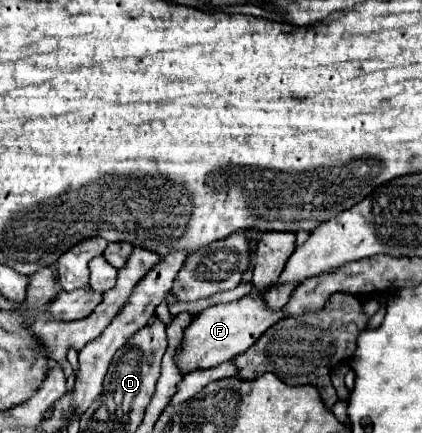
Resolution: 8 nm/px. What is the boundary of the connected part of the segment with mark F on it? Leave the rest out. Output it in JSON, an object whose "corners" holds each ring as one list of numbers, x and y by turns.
{"corners":[[243,296,241,300,235,300,229,304,211,306,199,312,191,320,191,324,183,330,181,346,177,350,177,368,181,368,181,372,187,374,199,368,213,368,221,362,233,360,237,354,253,346,253,342,257,342,257,338,281,318,283,318,283,312,269,312,265,308,265,302,253,296]]}

